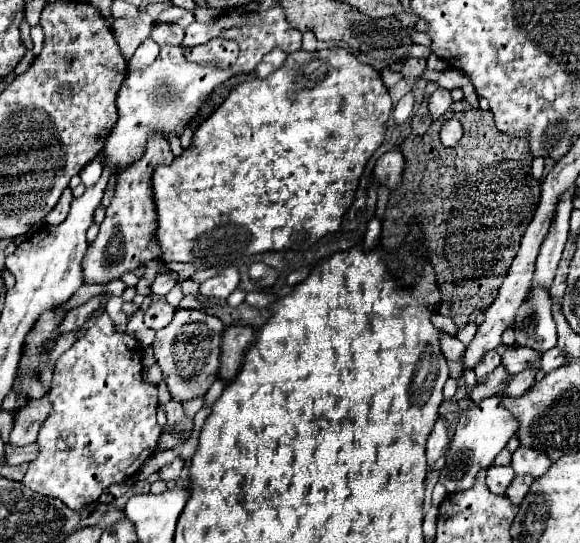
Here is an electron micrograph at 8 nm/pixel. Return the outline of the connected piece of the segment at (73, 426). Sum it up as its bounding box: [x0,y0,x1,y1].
[21,309,161,509]

